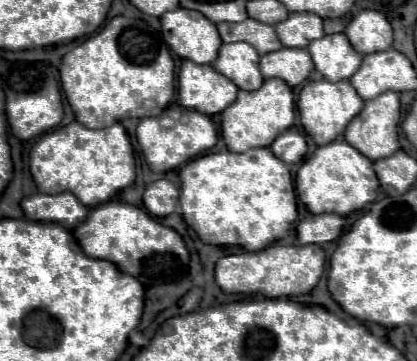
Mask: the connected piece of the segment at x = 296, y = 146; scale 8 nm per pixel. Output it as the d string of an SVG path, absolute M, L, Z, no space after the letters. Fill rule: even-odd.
M296 130L282 132L270 146L274 156L278 156L286 164L296 164L306 154L306 140Z

